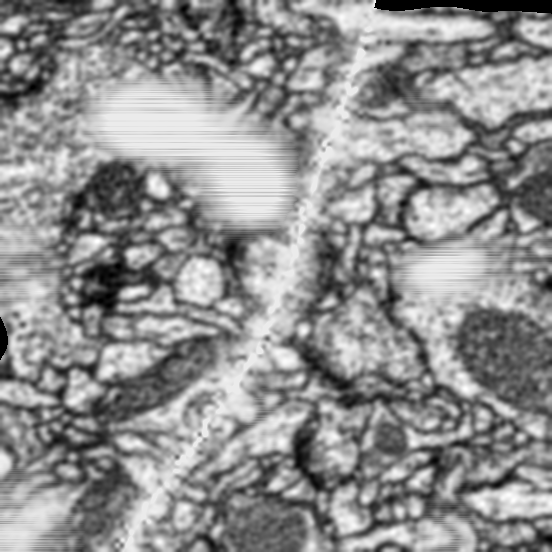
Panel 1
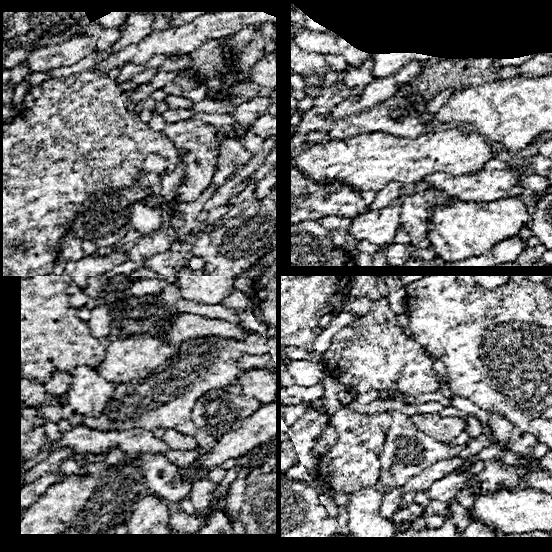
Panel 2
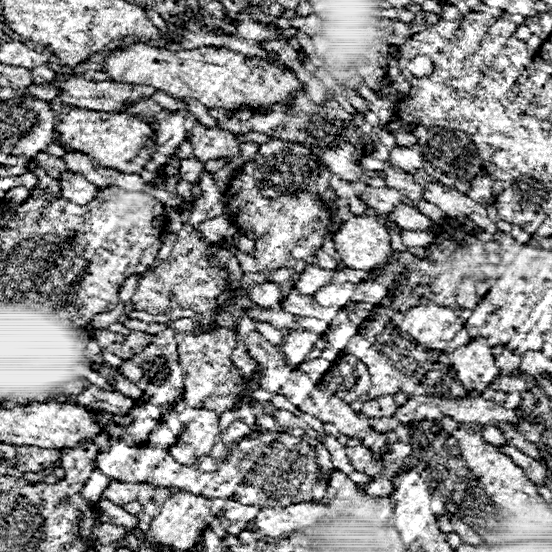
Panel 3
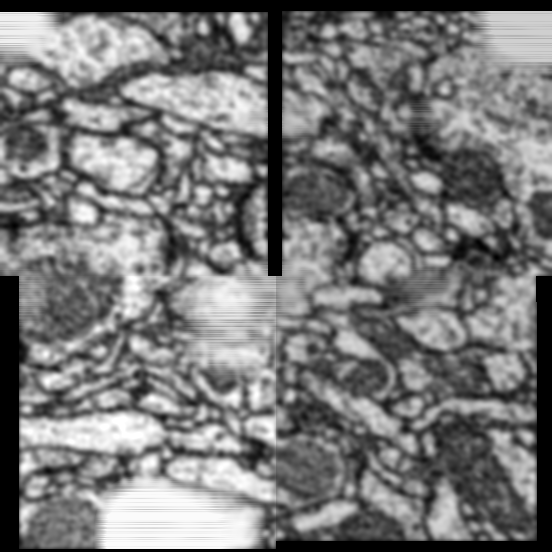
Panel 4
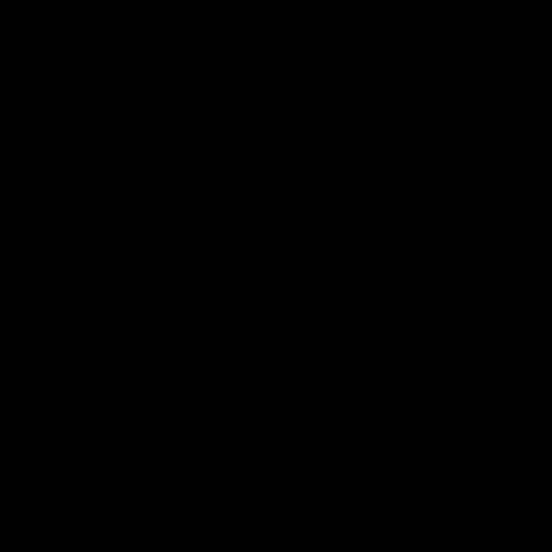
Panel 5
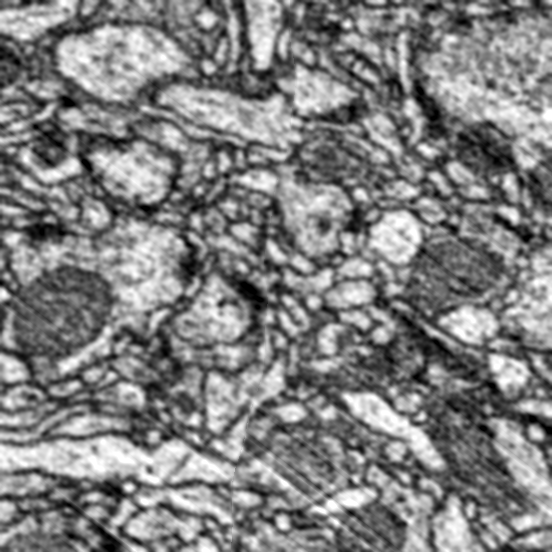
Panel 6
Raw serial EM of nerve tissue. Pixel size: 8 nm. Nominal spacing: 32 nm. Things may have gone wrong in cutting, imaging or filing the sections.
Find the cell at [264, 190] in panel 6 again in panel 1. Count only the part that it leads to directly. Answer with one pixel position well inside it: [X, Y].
[357, 206]

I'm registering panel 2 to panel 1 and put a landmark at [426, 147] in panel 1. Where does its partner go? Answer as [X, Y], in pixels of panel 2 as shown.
[450, 164]

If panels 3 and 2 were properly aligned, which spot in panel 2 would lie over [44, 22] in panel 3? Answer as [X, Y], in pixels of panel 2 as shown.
[545, 114]

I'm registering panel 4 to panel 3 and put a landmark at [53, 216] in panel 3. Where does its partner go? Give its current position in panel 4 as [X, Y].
[62, 239]

